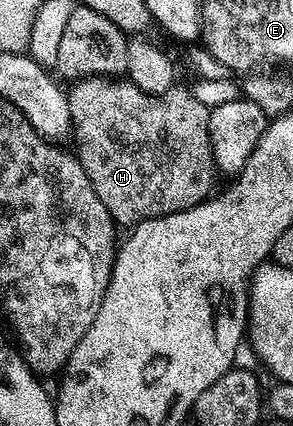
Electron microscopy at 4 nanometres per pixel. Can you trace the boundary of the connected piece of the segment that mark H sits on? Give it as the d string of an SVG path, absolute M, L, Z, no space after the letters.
M121 76L85 77L70 86L73 87L67 90L69 124L71 138L77 141L77 159L83 172L87 172L87 180L91 180L91 188L95 188L95 196L103 200L103 208L107 208L118 227L132 228L143 220L183 212L214 193L210 109L199 102L192 89L184 90L181 84L174 84L162 94L148 94Z

